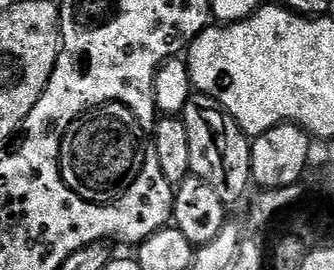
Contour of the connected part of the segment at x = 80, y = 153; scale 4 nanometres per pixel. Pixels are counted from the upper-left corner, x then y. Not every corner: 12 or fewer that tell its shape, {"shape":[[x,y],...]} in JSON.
{"shape":[[121,102],[61,141],[61,179],[108,204],[135,184],[147,131]]}

